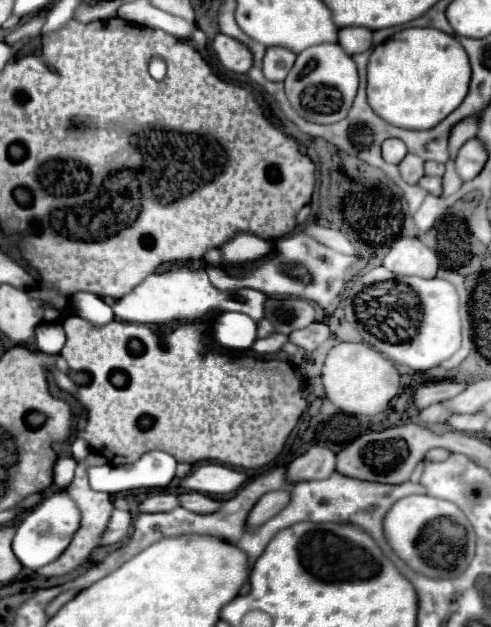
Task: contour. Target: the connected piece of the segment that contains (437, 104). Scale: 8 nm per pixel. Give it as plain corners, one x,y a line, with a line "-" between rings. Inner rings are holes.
407,28
375,46
367,64
367,102
389,124
409,130
427,130
447,118
467,96
469,58
463,46
435,28

